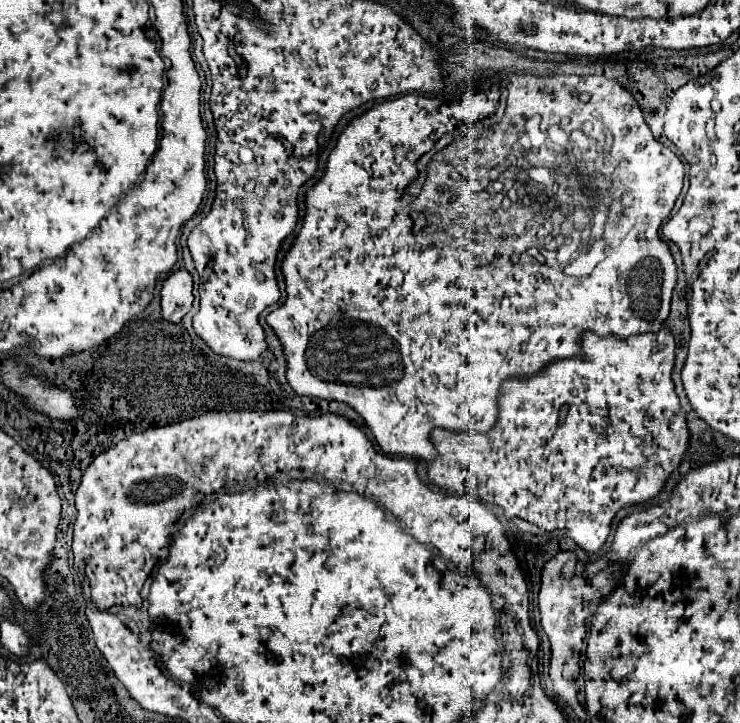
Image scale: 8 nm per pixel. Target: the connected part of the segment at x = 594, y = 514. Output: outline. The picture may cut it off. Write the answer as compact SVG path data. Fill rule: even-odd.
M664 326L658 334L642 334L642 336L630 336L628 340L616 340L612 336L600 338L592 332L584 334L582 338L582 350L584 350L584 360L580 358L572 358L572 360L556 360L552 364L548 364L548 368L544 368L540 374L534 374L530 380L508 380L504 384L504 390L500 394L500 414L498 414L498 422L492 428L492 432L488 434L478 434L478 432L446 432L442 428L436 428L432 432L432 440L438 448L438 458L430 462L428 466L428 476L430 482L434 486L438 486L440 490L448 492L448 494L472 494L476 498L480 498L482 502L488 504L496 504L500 508L504 508L506 518L514 518L516 516L516 504L520 504L522 510L518 510L518 516L526 522L538 522L543 518L546 530L550 530L552 534L562 534L572 538L580 548L584 548L586 552L598 552L600 546L606 542L608 534L610 534L610 522L616 516L616 512L624 506L636 504L636 502L644 502L654 498L666 478L672 474L672 470L678 468L680 460L684 458L686 450L688 450L688 442L690 442L690 434L688 434L688 426L684 420L684 412L678 404L678 396L674 392L674 384L672 384L672 368L674 368L674 336L670 336L672 332ZM568 406L568 416L566 420L560 424L560 408Z

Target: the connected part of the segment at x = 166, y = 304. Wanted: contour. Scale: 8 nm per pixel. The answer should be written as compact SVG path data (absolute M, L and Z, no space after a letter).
M186 270L172 272L162 282L162 318L178 324L192 308L192 276Z

